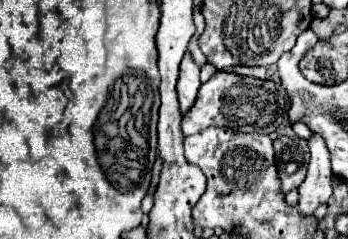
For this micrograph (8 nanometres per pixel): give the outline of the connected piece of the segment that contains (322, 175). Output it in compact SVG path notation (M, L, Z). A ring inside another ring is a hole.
M312 134L308 140L310 148L310 162L308 162L308 174L304 182L298 186L298 210L302 214L312 214L322 202L328 202L332 196L330 188L330 152L320 134Z

